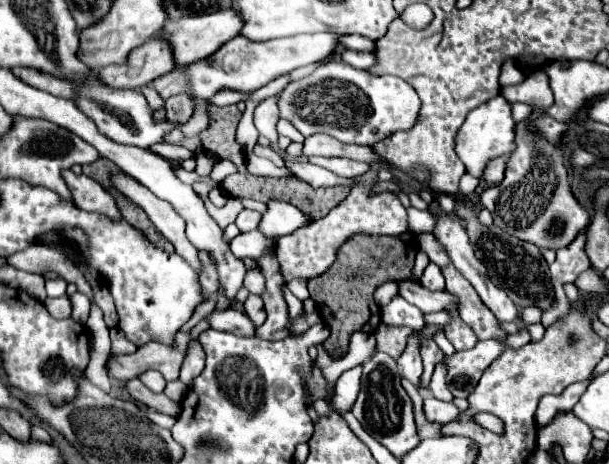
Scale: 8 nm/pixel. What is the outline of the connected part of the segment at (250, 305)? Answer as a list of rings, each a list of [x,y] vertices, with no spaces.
[[[249,295],[245,301],[245,313],[249,315],[249,319],[259,327],[265,321],[265,307],[263,307],[263,299],[259,295]]]

